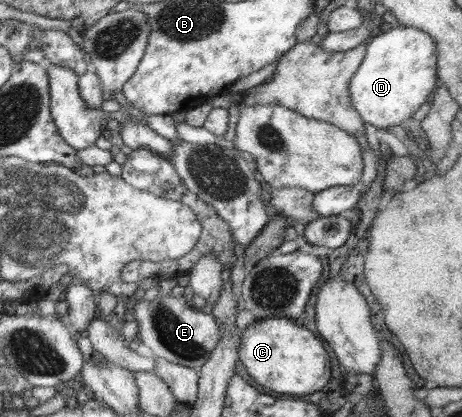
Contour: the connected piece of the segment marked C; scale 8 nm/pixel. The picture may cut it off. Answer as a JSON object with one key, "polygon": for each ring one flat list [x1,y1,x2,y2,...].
{"polygon":[[262,318,256,319,249,324,240,337,242,338,238,347,238,359,245,365,247,373,263,387,271,389,273,393,287,393,287,395,311,395,327,385,331,379,329,353,323,347,321,339,318,339,311,330,305,329,298,321,286,318]]}

